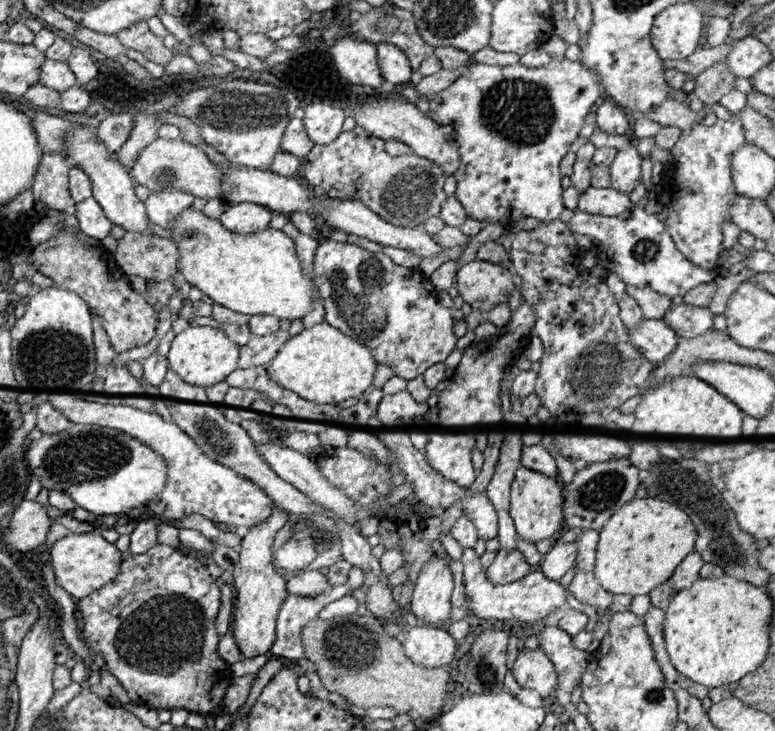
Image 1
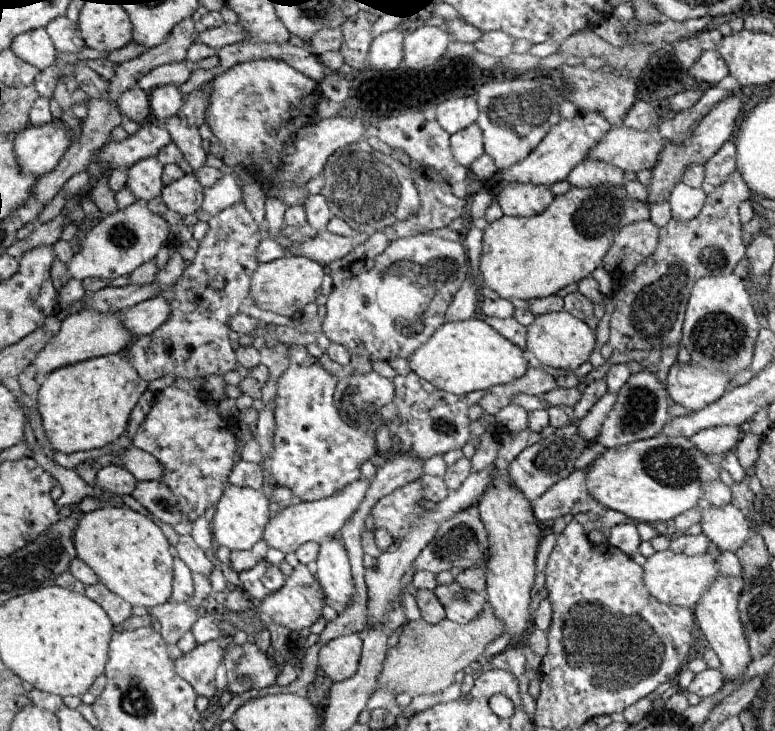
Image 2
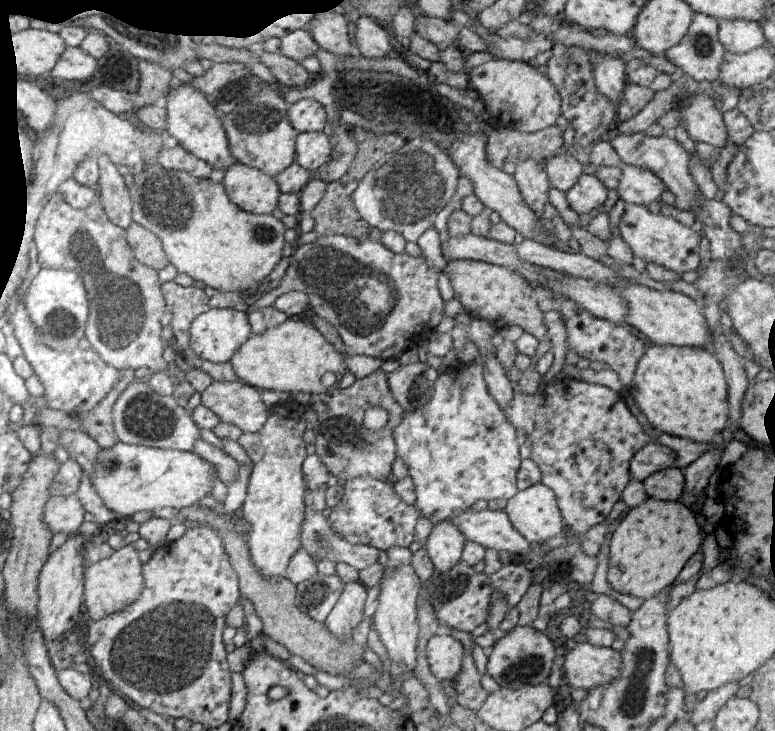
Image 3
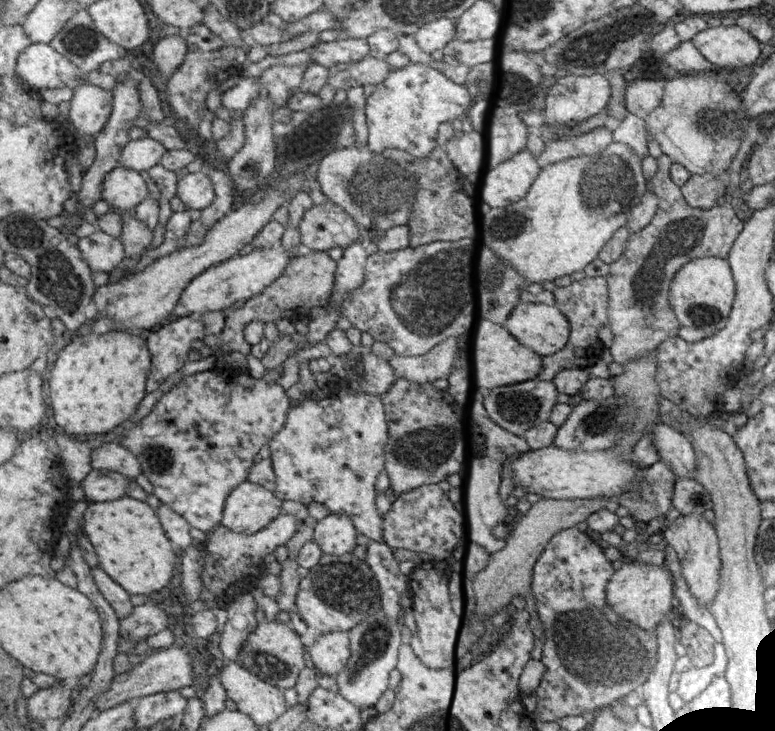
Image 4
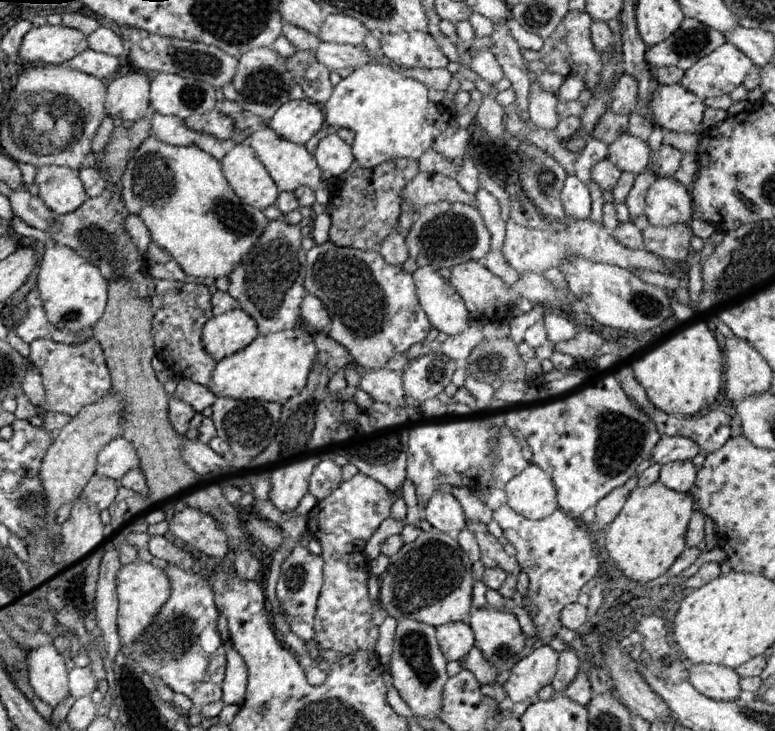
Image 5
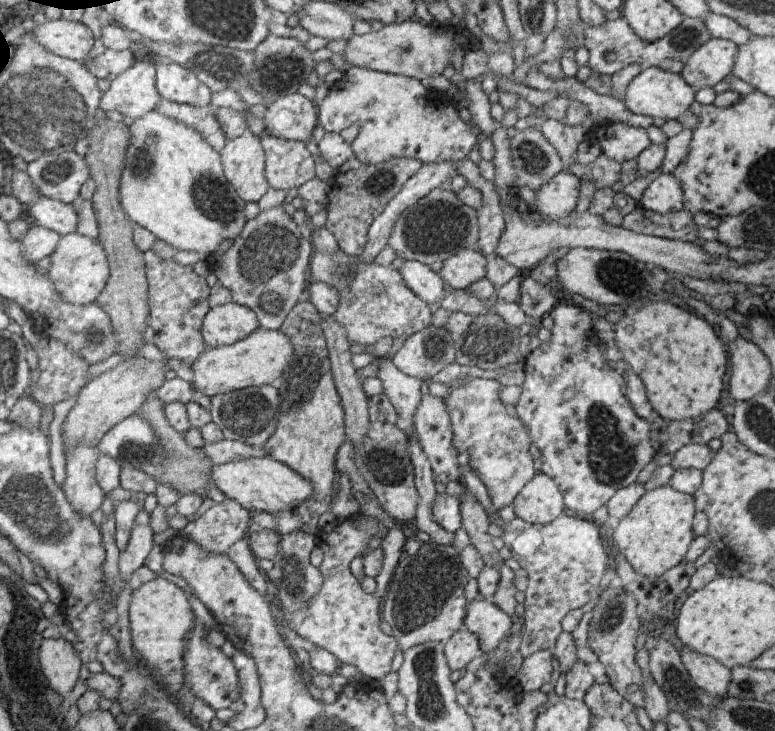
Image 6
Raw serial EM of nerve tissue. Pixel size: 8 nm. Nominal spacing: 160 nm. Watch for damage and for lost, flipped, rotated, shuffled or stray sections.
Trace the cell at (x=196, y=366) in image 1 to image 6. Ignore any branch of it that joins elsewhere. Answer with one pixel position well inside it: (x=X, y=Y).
(x=229, y=323)

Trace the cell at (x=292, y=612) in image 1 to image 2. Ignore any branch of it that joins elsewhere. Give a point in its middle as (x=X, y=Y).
(x=460, y=606)

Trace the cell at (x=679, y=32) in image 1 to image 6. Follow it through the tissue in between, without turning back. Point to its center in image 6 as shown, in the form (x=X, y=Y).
(x=652, y=17)

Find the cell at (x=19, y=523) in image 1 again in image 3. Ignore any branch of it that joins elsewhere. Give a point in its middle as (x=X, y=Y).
(x=65, y=514)

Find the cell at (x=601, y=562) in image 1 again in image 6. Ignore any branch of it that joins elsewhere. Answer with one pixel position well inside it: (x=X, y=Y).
(x=655, y=537)

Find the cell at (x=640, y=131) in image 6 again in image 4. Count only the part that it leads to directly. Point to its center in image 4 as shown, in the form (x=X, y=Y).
(x=139, y=155)

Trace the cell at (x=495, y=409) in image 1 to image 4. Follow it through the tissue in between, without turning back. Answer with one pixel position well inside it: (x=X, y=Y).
(x=329, y=451)

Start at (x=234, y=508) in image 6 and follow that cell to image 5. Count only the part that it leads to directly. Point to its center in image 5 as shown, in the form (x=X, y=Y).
(x=192, y=527)

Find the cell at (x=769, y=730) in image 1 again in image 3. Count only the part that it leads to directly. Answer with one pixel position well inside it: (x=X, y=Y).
(x=735, y=720)

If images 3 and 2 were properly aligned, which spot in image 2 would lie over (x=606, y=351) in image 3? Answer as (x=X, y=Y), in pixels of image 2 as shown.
(x=168, y=351)

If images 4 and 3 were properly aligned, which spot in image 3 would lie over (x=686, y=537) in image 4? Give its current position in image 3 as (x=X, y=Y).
(x=82, y=538)

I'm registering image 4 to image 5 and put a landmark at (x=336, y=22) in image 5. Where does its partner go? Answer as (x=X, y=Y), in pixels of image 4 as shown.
(x=456, y=21)

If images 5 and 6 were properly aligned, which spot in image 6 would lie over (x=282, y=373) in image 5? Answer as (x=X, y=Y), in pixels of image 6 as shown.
(x=277, y=361)

